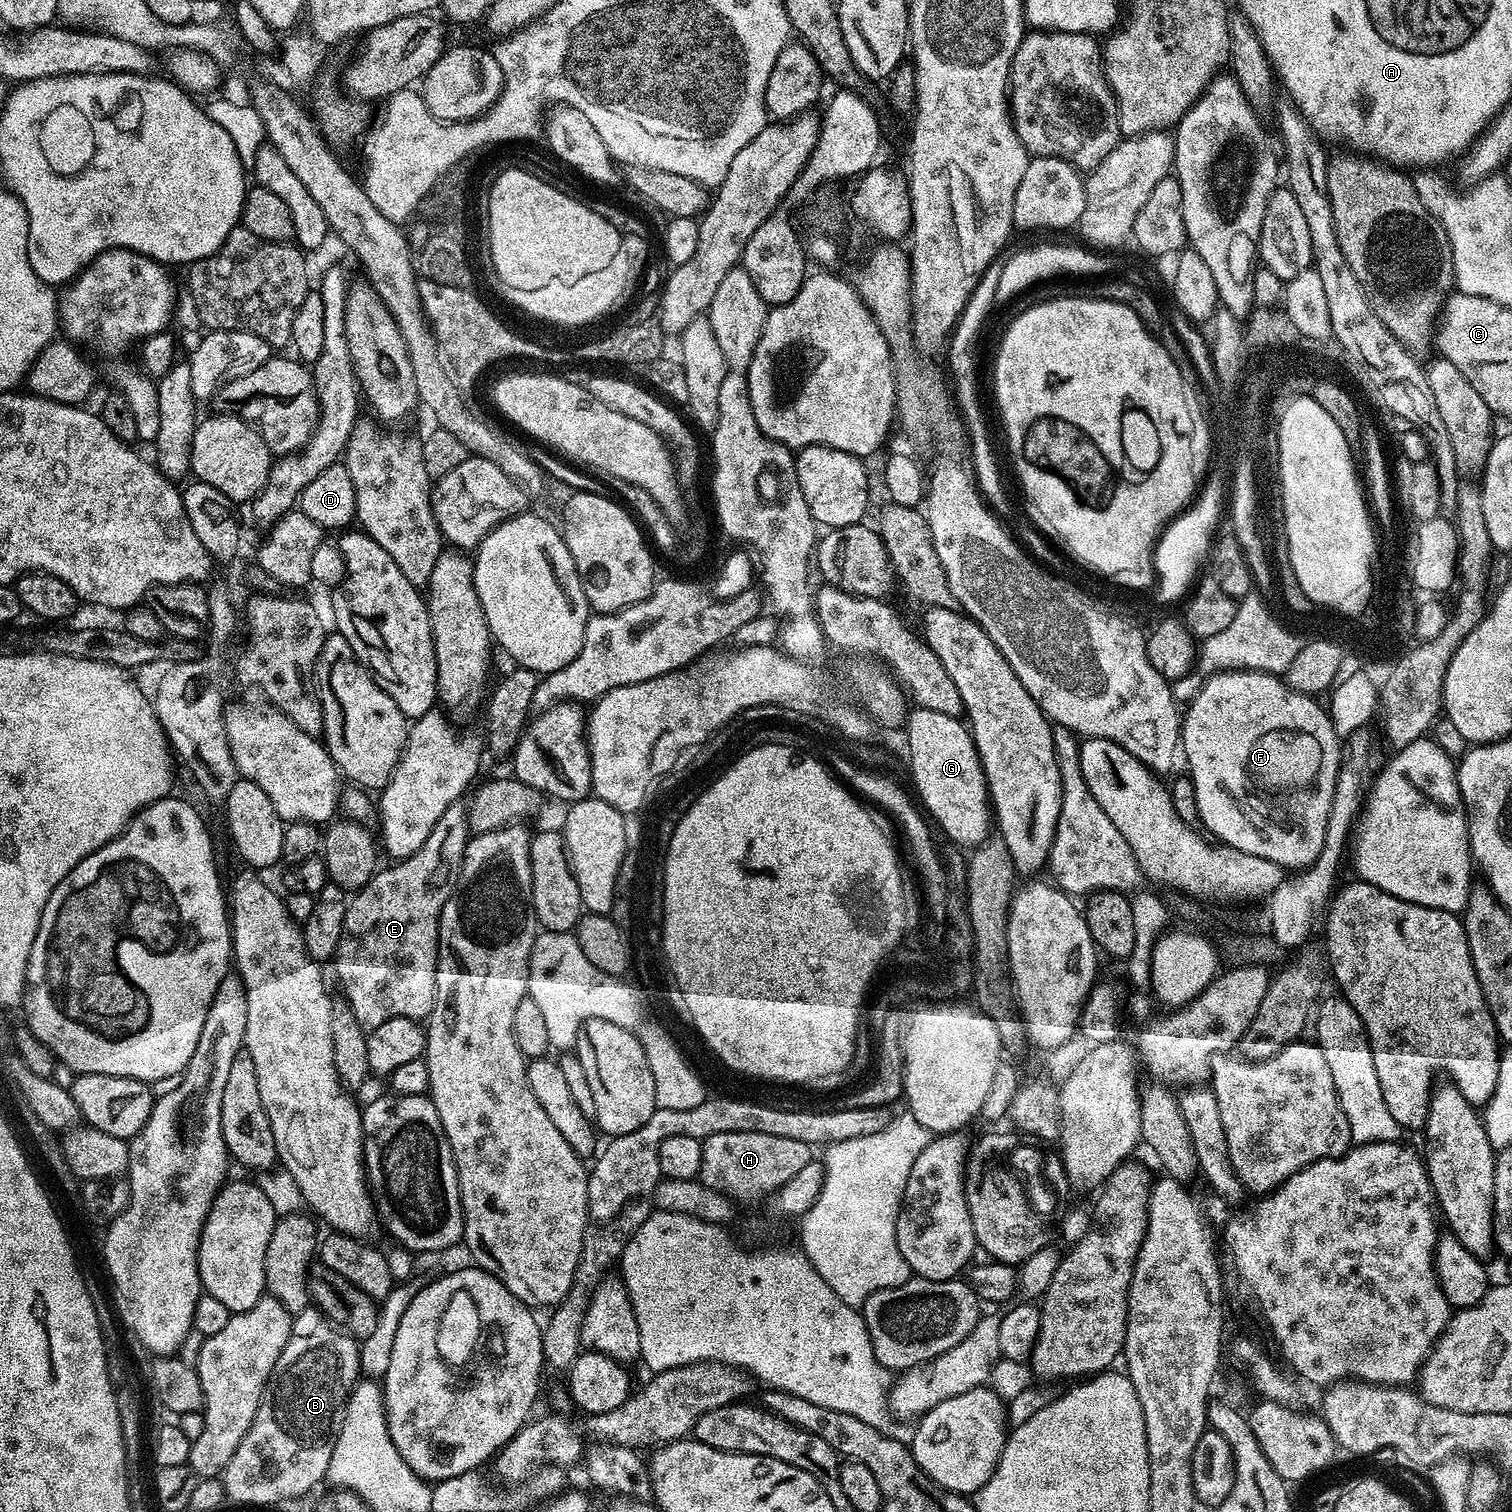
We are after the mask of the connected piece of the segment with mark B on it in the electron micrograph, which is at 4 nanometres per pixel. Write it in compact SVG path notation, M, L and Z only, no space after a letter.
M309 1306L306 1310L295 1313L292 1321L292 1333L274 1366L272 1376L268 1380L268 1387L264 1393L264 1398L258 1406L258 1414L254 1414L254 1422L250 1430L246 1430L246 1438L238 1442L238 1450L234 1450L234 1458L226 1466L222 1473L224 1481L224 1495L229 1501L236 1504L280 1504L283 1500L296 1500L299 1496L304 1496L319 1480L323 1481L328 1474L330 1466L330 1454L334 1454L334 1442L340 1433L342 1418L344 1417L344 1407L348 1401L348 1395L352 1393L352 1387L356 1385L358 1377L361 1375L360 1369L360 1346L353 1337L333 1324L319 1308Z

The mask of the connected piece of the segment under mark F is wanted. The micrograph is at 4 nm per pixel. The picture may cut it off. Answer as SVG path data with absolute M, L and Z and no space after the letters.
M1238 669L1213 673L1186 704L1180 742L1196 795L1196 815L1221 845L1266 858L1285 870L1308 869L1318 858L1342 759L1341 737L1320 702L1294 690L1279 675Z

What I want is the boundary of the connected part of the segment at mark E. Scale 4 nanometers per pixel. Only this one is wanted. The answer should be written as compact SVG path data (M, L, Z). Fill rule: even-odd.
M457 802L449 806L446 814L434 822L430 838L406 859L393 863L393 868L381 867L349 899L346 922L342 922L342 938L334 957L336 976L340 979L343 999L347 1000L354 1018L371 1030L390 1022L390 1018L410 1018L423 1021L432 1013L436 997L436 971L438 970L438 950L440 949L440 915L446 898L450 898L460 875L460 863L466 854L470 839L468 808Z

